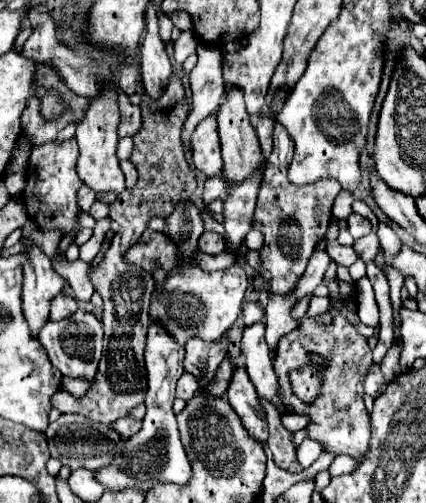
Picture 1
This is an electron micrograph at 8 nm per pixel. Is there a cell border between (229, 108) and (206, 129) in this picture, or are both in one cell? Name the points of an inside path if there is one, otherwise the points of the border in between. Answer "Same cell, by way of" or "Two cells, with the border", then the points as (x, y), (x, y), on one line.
Two cells, with the border (215, 115), (217, 121), (218, 135), (220, 136), (221, 156), (223, 159), (222, 174)

